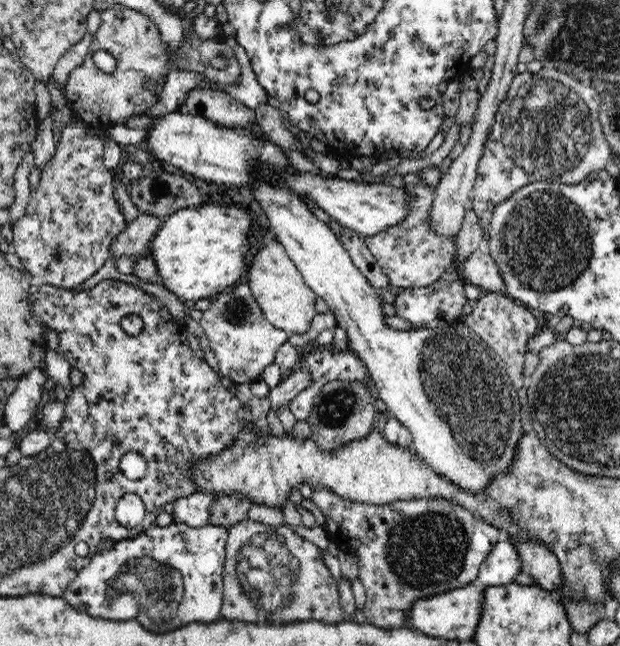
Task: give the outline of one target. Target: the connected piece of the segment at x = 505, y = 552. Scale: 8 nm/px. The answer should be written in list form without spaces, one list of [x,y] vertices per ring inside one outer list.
[[[501,539],[488,552],[478,574],[478,583],[482,586],[500,586],[514,583],[516,577],[522,573],[522,560],[513,542]]]

